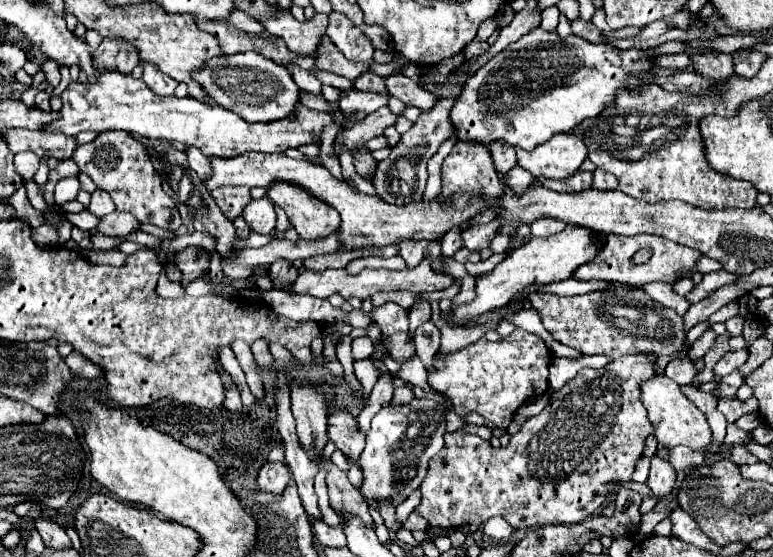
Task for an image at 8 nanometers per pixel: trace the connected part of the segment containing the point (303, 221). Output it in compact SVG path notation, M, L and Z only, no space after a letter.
M273 185L273 189L267 191L267 197L287 213L301 239L315 241L339 233L339 223L323 223L323 217L319 217L319 203L305 195L303 189L297 189L295 185Z

